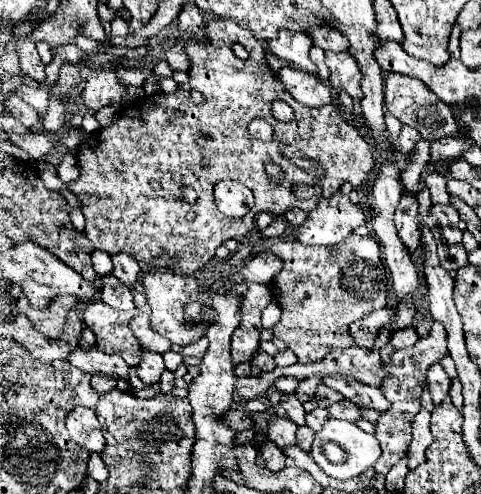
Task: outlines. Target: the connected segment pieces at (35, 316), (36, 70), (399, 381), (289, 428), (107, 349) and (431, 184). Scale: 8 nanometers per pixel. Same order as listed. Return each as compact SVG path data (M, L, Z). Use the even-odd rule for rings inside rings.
M21 296L17 300L17 308L19 312L23 312L35 330L39 330L41 334L49 336L49 338L55 338L61 334L63 326L65 326L65 316L69 310L79 310L81 308L81 302L75 298L75 296L55 296L49 304L49 308L45 310L35 310L29 306L29 302L25 300L25 296Z
M15 36L15 38L17 38L15 48L17 48L17 56L19 56L23 72L27 76L31 76L33 80L37 80L39 84L43 84L43 80L45 80L45 64L41 62L41 58L37 54L35 42L27 40L25 36Z
M433 322L433 328L427 338L419 338L417 344L411 348L393 350L393 354L389 356L391 362L385 364L387 378L381 384L381 392L389 400L391 408L383 412L375 424L375 438L381 442L381 450L383 450L381 458L373 464L375 472L387 474L407 454L407 446L411 442L411 424L417 412L421 410L421 392L423 392L423 386L427 384L425 370L445 356L449 356L447 336L445 336L445 328L441 328L441 324L437 322Z
M271 416L269 428L265 432L265 438L271 440L273 444L277 444L279 448L293 446L295 444L295 430L297 430L297 424L295 422L291 422L287 418Z
M93 300L83 310L83 322L89 326L97 336L97 348L105 354L121 356L129 366L139 366L143 346L133 336L129 324L135 314L111 314L111 308L101 302Z
M431 172L424 178L424 184L430 191L433 204L449 204L449 194L446 190L447 180L444 176Z

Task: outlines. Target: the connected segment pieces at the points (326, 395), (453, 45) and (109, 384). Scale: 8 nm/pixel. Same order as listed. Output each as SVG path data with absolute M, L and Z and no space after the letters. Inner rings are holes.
M319 386L319 392L317 392L317 402L321 408L327 408L329 404L335 404L343 400L343 396L339 392L333 392L331 388L325 388L325 386Z
M454 25L451 31L451 36L448 44L448 50L449 50L450 56L456 59L460 58L459 39L460 39L461 32L462 32L462 29L459 26Z
M93 374L93 378L91 378L91 384L93 384L93 388L95 388L99 394L103 394L103 390L113 390L113 388L115 388L115 382L113 382L113 378L109 378L109 376L103 376L103 374Z

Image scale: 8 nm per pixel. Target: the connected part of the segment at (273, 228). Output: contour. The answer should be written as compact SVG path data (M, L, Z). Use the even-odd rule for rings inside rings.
M275 218L261 234L263 238L275 238L275 236L281 236L287 228L289 228L289 222L285 218Z

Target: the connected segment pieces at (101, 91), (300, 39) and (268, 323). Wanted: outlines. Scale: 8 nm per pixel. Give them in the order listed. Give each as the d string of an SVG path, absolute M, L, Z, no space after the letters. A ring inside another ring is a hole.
M97 68L87 74L87 80L81 90L81 102L91 110L99 110L111 102L115 102L117 106L123 106L125 90L127 88L117 82L117 76L113 70Z
M285 28L279 30L279 36L269 40L269 50L279 58L293 62L297 68L307 70L309 74L317 72L317 66L309 58L309 48L311 48L311 38L305 32L289 32Z
M275 301L271 302L263 311L261 323L264 329L272 329L281 317L281 309Z

